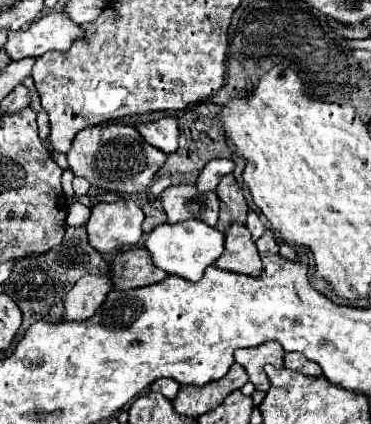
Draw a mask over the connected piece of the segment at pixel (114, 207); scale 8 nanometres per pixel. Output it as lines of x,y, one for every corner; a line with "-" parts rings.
134,201
96,203
86,223
88,243
102,255
136,247
142,237
144,213

